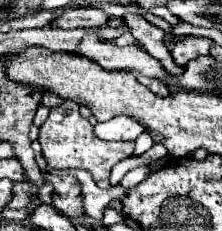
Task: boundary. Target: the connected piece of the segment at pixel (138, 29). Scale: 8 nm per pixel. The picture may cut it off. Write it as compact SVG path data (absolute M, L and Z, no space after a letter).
M126 16L128 26L132 36L136 38L136 42L140 42L144 46L144 50L154 56L162 68L172 74L172 76L182 76L184 68L178 68L168 52L168 48L164 46L164 30L156 28L154 24L150 24L148 20L144 20L142 16Z

